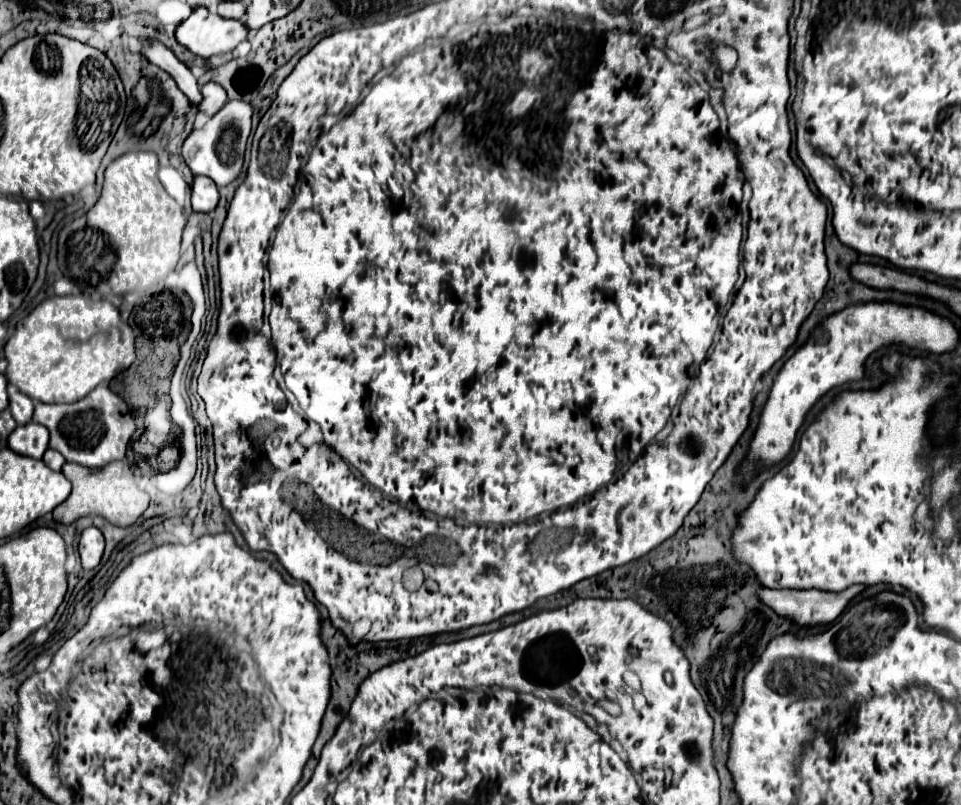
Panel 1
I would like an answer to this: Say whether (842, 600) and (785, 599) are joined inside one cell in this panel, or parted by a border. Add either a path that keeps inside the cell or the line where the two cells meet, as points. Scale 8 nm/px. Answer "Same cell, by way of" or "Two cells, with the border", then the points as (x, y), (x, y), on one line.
Same cell, by way of (814, 604)

